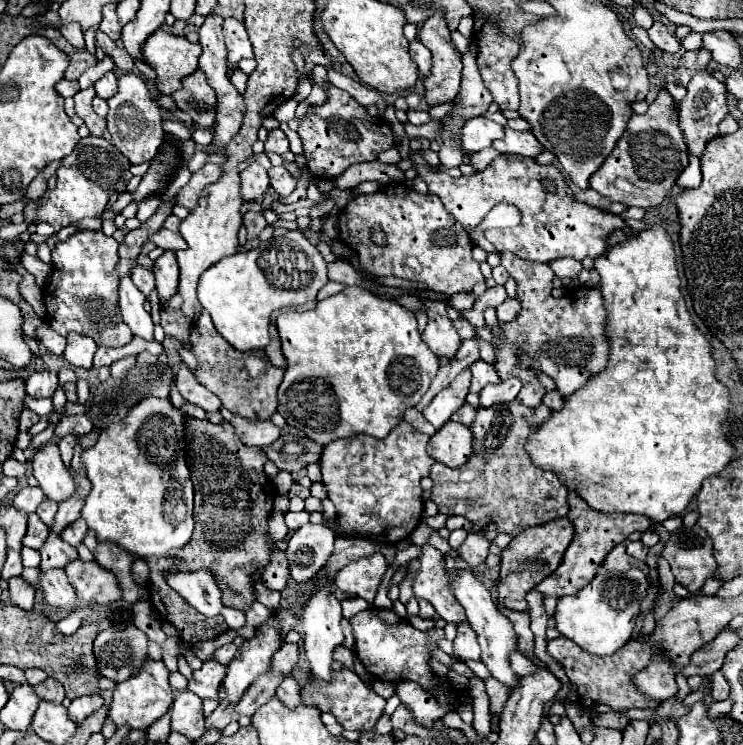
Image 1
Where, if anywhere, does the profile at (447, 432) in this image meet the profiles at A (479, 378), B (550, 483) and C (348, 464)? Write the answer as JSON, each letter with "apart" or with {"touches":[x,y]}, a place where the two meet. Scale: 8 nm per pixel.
{"A":"apart","B":{"touches":[468,457]},"C":{"touches":[428,453]}}

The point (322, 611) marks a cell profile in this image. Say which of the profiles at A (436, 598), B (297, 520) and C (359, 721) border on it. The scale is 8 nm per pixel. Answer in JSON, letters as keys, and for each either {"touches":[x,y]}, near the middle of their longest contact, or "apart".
{"A":"apart","B":"apart","C":{"touches":[325,680]}}

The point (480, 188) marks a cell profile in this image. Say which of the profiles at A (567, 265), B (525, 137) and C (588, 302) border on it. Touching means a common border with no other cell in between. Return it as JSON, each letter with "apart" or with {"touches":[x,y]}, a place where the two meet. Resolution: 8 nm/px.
{"A":{"touches":[565,257]},"B":{"touches":[518,155]},"C":{"touches":[523,258]}}

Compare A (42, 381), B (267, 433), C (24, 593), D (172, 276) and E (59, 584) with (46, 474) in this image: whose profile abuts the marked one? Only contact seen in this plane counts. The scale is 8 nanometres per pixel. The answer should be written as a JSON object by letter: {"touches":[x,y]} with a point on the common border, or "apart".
{"A":"apart","B":"apart","C":"apart","D":"apart","E":"apart"}

